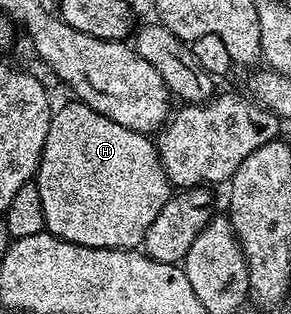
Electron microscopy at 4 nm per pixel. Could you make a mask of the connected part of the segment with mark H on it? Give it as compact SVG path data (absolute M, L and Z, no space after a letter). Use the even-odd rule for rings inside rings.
M69 101L69 105L61 109L59 106L52 114L50 131L46 131L46 143L34 178L38 195L42 195L45 230L82 247L136 249L143 246L150 223L158 219L158 211L162 211L170 196L170 182L160 162L155 140L114 123L83 101Z

